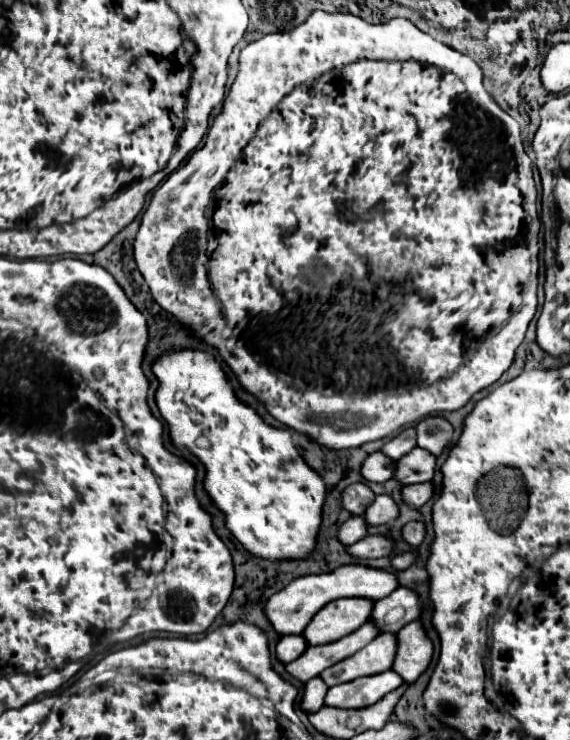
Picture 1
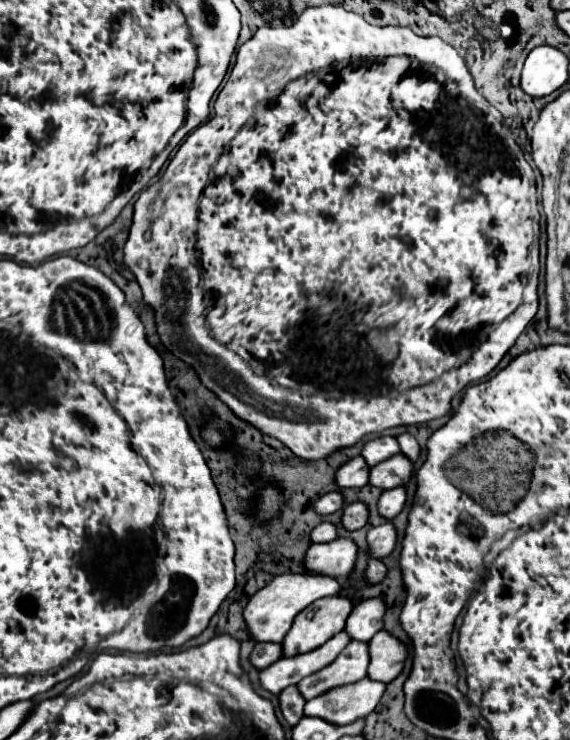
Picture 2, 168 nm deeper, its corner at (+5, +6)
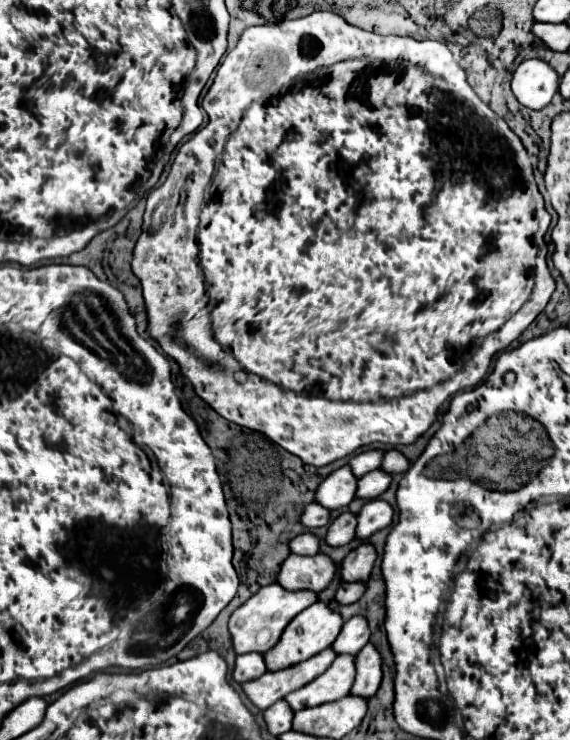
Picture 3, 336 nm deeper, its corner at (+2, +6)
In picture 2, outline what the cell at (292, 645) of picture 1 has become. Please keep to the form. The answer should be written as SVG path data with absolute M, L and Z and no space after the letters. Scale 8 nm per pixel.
M257 643L257 647L251 653L251 663L257 669L265 669L267 665L279 661L283 657L281 643Z

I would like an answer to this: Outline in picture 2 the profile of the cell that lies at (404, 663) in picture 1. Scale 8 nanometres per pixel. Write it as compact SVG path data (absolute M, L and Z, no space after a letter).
M379 631L369 641L369 653L371 653L371 663L367 675L375 681L389 683L391 679L399 677L399 673L403 671L405 661L409 657L409 647L401 639L391 637L391 633Z

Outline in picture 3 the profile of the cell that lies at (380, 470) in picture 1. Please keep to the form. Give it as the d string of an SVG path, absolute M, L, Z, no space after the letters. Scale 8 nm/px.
M342 467L338 471L334 471L332 475L328 475L320 485L318 485L318 493L314 497L314 501L322 507L326 507L328 511L336 511L346 507L356 493L356 477L352 475L350 467Z

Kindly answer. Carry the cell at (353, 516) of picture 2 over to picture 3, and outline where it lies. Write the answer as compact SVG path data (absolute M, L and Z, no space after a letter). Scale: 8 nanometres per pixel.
M342 513L338 515L326 533L326 545L330 547L342 547L348 545L354 539L354 527L356 527L356 515L354 513Z

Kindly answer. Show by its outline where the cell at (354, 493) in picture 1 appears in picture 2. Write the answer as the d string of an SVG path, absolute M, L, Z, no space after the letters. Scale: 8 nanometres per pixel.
M331 491L331 493L325 493L317 503L315 503L315 511L321 513L321 515L329 515L329 513L335 513L337 509L343 509L345 507L345 497L341 491Z

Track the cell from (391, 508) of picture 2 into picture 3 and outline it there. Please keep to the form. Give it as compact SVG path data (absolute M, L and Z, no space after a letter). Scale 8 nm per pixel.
M372 499L360 509L356 519L358 519L358 525L356 525L354 539L366 541L376 531L380 531L392 523L392 507L382 499Z

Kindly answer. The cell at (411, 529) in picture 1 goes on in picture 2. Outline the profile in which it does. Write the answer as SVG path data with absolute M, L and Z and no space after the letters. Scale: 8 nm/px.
M387 521L387 523L379 525L379 527L373 527L367 533L367 543L369 543L371 557L383 559L397 545L397 529L395 529L395 525L391 521Z

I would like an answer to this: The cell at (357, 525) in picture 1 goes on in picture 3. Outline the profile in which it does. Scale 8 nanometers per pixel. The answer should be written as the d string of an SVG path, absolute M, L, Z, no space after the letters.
M302 533L290 541L290 553L294 555L314 555L318 553L318 539L312 533Z

